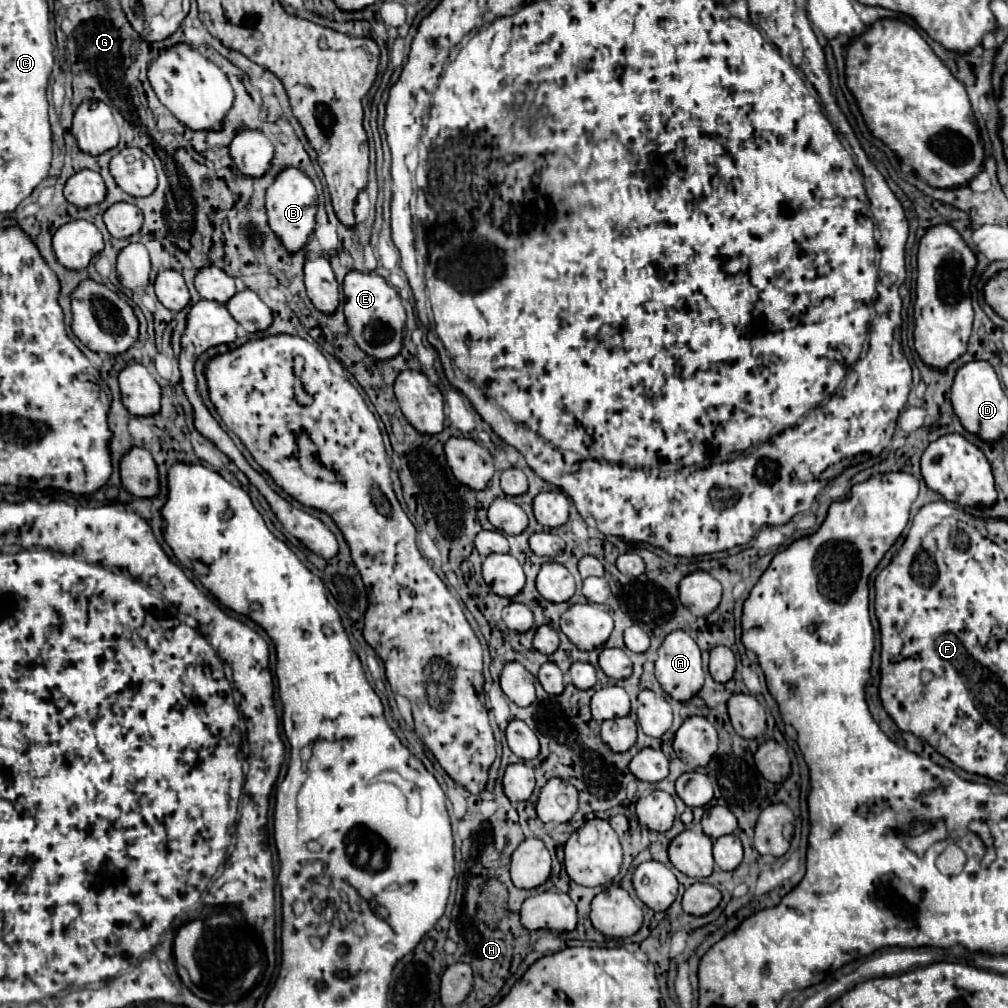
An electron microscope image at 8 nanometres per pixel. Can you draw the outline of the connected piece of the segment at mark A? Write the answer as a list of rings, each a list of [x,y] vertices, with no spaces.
[[[675,629],[663,639],[655,661],[655,677],[677,701],[687,701],[701,689],[701,651],[689,633]]]

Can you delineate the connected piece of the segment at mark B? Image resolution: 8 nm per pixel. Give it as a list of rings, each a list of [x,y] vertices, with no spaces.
[[[285,167],[283,171],[277,173],[275,181],[267,189],[267,201],[265,209],[269,215],[269,227],[277,233],[281,243],[285,245],[287,251],[299,251],[305,243],[307,237],[313,231],[315,225],[315,213],[317,213],[317,191],[313,181],[297,167]]]

